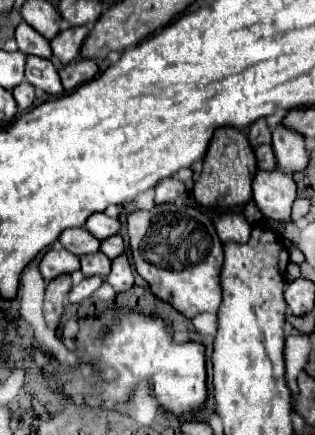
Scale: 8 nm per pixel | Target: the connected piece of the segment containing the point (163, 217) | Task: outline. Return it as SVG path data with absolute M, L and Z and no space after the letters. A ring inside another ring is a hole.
M166 178L156 186L156 204L152 210L138 210L128 216L130 248L138 274L150 284L150 290L170 302L186 318L200 312L218 312L222 302L220 268L224 264L224 246L216 234L212 216L200 208L174 202L184 194L184 184ZM174 202L174 204L166 204Z

